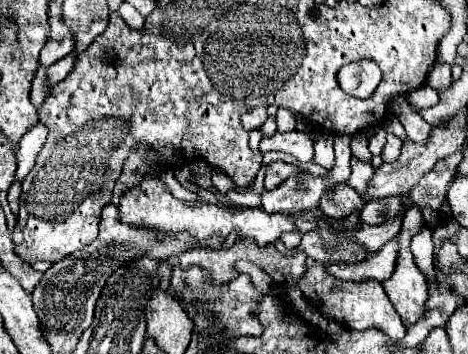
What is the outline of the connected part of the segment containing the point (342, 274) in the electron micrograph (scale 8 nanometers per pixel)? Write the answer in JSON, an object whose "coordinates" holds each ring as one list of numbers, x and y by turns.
{"coordinates":[[394,238,388,244,384,244,384,248,380,248,378,252,374,252,362,262,356,262,356,264,336,262,336,264,326,264,326,268,328,268,328,274,344,282,362,282,362,280,382,282,394,270,396,256,398,256,398,240]]}

